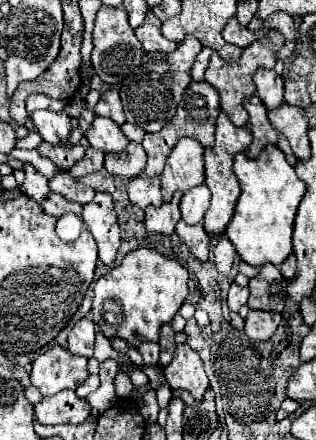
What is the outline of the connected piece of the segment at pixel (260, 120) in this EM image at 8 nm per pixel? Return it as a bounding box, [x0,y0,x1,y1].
[244,94,278,158]

